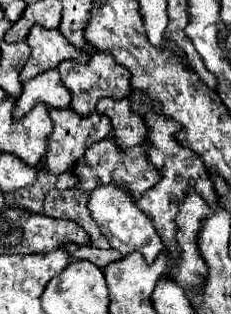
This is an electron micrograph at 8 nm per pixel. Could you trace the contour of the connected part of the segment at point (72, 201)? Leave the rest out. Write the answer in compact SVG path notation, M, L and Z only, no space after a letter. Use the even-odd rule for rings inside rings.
M77 188L65 189L58 194L57 190L51 190L45 198L45 212L43 214L53 216L53 218L73 220L91 236L93 246L111 248L111 244L107 244L107 238L103 236L103 232L99 232L99 226L95 224L95 220L91 220L87 200L89 200L89 194L79 192Z

